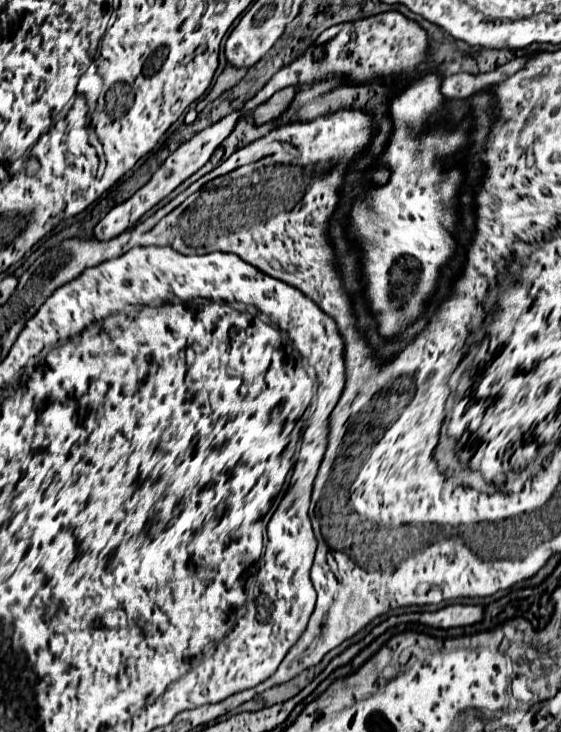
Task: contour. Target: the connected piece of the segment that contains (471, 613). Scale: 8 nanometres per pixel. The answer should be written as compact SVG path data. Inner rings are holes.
M446 605L434 613L418 615L418 623L438 627L438 629L452 629L452 627L466 627L480 623L484 617L484 609L478 605Z

